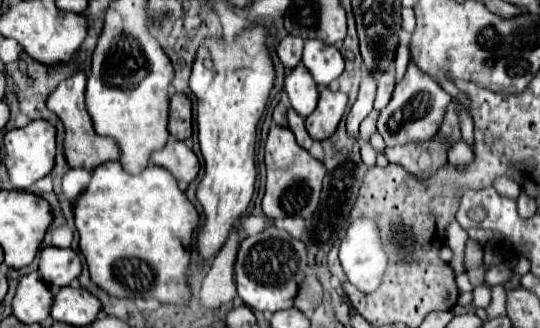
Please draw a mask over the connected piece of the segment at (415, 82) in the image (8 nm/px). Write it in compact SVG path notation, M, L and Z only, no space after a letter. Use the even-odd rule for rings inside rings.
M408 64L408 72L402 78L402 82L396 86L394 96L390 100L390 104L380 112L372 110L366 120L360 124L360 138L364 142L370 142L370 136L377 130L376 124L378 120L378 132L382 134L386 146L402 146L402 144L410 144L410 142L424 142L426 138L432 138L436 134L436 130L440 128L444 110L448 106L452 98L448 96L448 92L442 90L438 92L438 84L424 74L418 66Z

